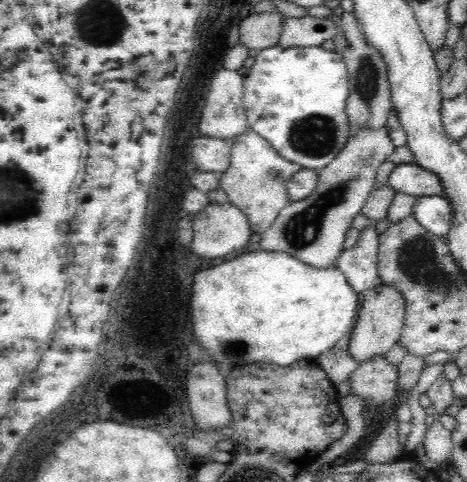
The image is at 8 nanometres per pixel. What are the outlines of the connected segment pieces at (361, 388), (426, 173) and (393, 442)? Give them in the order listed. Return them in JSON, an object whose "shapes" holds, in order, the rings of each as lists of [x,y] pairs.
{"shapes":[[[[376,355],[371,359],[365,360],[363,363],[360,363],[360,366],[350,374],[350,393],[358,394],[366,399],[368,399],[368,403],[364,407],[364,409],[368,406],[382,406],[384,402],[387,402],[391,399],[396,398],[396,388],[398,388],[398,368],[399,365],[394,365],[390,363],[385,355]]],[[[414,163],[396,165],[388,177],[386,185],[396,192],[404,192],[412,196],[441,196],[444,198],[442,179],[434,173]]],[[[390,420],[372,445],[364,452],[364,459],[370,463],[392,463],[402,457],[402,447],[398,439],[398,424]]]]}

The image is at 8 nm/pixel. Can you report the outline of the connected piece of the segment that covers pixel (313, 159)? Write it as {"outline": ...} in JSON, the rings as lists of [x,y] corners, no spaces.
{"outline":[[[268,46],[254,57],[252,69],[244,76],[243,103],[247,126],[266,139],[284,159],[315,171],[328,166],[352,135],[348,124],[346,102],[349,94],[349,73],[342,55],[320,46],[284,48]]]}

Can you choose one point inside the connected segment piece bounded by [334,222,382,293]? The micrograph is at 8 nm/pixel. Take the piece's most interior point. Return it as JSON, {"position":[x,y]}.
{"position":[359,263]}

